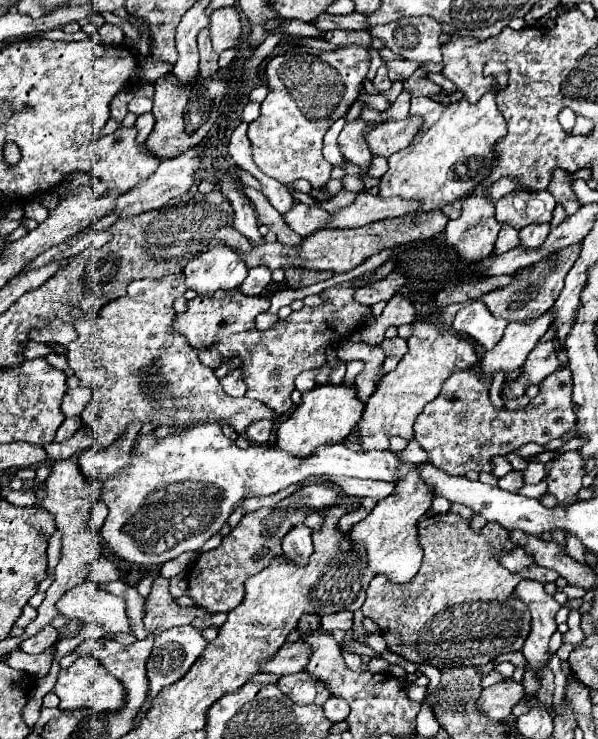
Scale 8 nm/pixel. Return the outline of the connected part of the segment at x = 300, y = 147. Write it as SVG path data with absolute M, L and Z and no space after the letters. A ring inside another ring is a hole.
M344 45L336 51L284 53L266 65L268 97L262 101L262 113L248 127L254 161L262 173L280 183L290 179L308 179L314 199L328 199L320 187L330 179L330 163L322 157L322 137L326 129L358 99L362 81L370 69L370 51L364 45Z

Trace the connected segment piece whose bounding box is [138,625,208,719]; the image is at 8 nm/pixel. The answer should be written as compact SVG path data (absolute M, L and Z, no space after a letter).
M192 625L172 627L172 629L164 631L164 633L160 633L160 635L156 637L156 641L154 641L154 653L150 655L148 665L146 665L146 669L148 669L148 679L150 679L150 699L148 699L148 703L142 707L142 713L138 715L138 719L148 711L152 697L156 697L156 693L158 693L164 685L176 683L178 679L182 679L182 677L188 673L188 669L190 669L192 663L200 657L200 653L206 649L206 645L208 645L208 641L202 637L202 631L196 629L196 627L192 627Z

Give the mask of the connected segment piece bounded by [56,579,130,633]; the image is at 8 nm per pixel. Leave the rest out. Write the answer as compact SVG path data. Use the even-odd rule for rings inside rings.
M90 579L78 583L70 591L66 591L56 609L68 619L80 619L82 623L100 623L108 633L128 633L130 621L126 615L124 599L98 589L98 585Z

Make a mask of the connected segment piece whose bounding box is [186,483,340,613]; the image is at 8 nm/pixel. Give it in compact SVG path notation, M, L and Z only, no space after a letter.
M312 483L300 487L300 491L294 491L288 499L288 507L272 507L272 509L258 509L254 513L246 513L242 521L222 539L220 549L214 549L210 553L200 553L200 557L194 563L192 577L188 579L186 593L196 601L196 605L218 613L230 613L236 609L244 599L244 581L262 569L270 565L272 559L278 559L282 553L282 539L284 535L298 523L304 523L306 515L310 513L324 513L328 511L336 499L338 489L328 483Z

